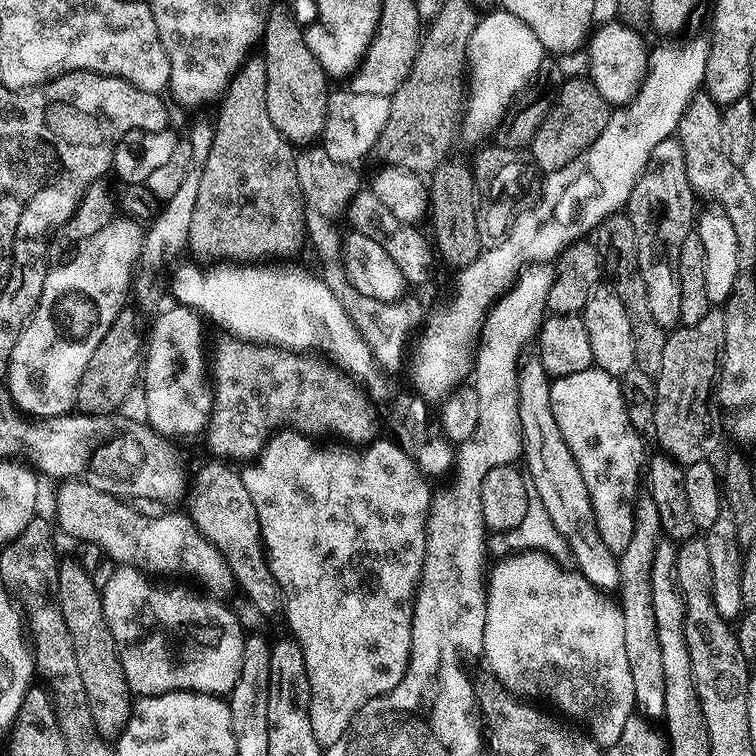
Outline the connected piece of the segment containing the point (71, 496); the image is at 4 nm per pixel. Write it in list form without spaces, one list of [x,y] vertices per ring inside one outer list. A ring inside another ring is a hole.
[[[68,478],[65,479],[61,484],[64,485],[62,485],[61,488],[56,492],[57,521],[55,520],[55,523],[58,525],[58,528],[58,523],[60,523],[60,528],[65,532],[66,535],[73,536],[73,538],[76,540],[85,540],[85,542],[88,544],[97,544],[97,546],[100,547],[102,551],[109,552],[109,554],[117,560],[115,562],[117,565],[127,566],[129,568],[139,568],[140,571],[145,574],[153,574],[152,572],[165,572],[165,574],[168,576],[193,576],[193,578],[196,579],[198,583],[205,584],[205,586],[209,588],[205,589],[207,589],[207,591],[216,598],[228,598],[228,595],[230,595],[231,592],[234,592],[234,589],[236,588],[236,579],[232,577],[232,571],[226,562],[226,558],[222,558],[222,554],[216,549],[216,547],[212,545],[210,541],[208,541],[208,539],[205,538],[205,536],[203,536],[203,534],[201,534],[201,532],[198,530],[198,526],[194,526],[191,516],[185,514],[183,511],[180,511],[180,513],[172,512],[176,510],[168,510],[165,511],[164,515],[156,516],[153,520],[151,520],[142,514],[138,514],[138,510],[131,503],[125,502],[123,499],[121,499],[121,497],[113,494],[111,491],[105,490],[103,487],[100,489],[95,488],[95,486],[92,484],[87,484],[87,482],[84,481],[84,478]]]

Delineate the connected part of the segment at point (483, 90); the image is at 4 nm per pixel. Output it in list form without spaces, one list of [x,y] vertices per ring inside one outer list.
[[[492,10],[481,15],[468,47],[470,84],[471,87],[473,84],[480,88],[480,92],[473,96],[471,93],[466,114],[467,127],[469,124],[472,128],[480,128],[482,135],[491,137],[513,107],[512,99],[535,78],[544,59],[544,44],[538,42],[538,34],[534,34],[534,30],[530,30],[522,18],[514,18],[512,12],[503,10]]]

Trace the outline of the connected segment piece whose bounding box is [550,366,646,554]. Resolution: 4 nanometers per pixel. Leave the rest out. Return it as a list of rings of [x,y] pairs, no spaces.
[[[595,366],[582,370],[578,374],[557,376],[550,386],[550,406],[554,410],[554,422],[562,430],[562,438],[578,462],[578,470],[586,482],[586,490],[592,499],[592,509],[596,515],[596,525],[611,552],[621,554],[630,544],[634,534],[636,487],[642,484],[642,469],[646,464],[645,441],[641,439],[627,414],[627,403],[624,401],[621,381],[615,376],[606,374]]]

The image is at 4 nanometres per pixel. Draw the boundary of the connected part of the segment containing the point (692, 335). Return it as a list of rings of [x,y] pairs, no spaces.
[[[709,307],[706,318],[702,318],[702,322],[698,322],[695,326],[680,326],[675,330],[669,331],[666,335],[666,347],[662,349],[662,370],[658,370],[656,375],[656,405],[654,406],[654,430],[656,431],[655,443],[660,443],[659,448],[663,453],[671,456],[673,460],[679,462],[682,466],[693,464],[694,462],[702,462],[703,460],[715,457],[715,452],[720,448],[720,436],[716,433],[716,424],[712,421],[712,412],[708,409],[708,400],[710,404],[710,389],[718,380],[718,361],[720,359],[721,349],[724,346],[724,331],[726,330],[726,318],[723,311],[719,307]]]

